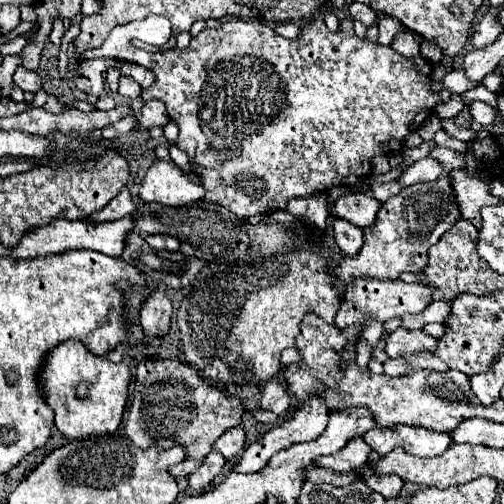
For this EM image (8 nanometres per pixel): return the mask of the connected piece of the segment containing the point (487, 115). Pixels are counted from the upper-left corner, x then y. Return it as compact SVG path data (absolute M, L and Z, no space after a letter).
M474 101L474 103L470 105L470 115L472 115L472 119L474 119L476 123L480 123L480 125L484 125L484 127L494 121L494 109L492 109L490 105L482 103L482 101Z

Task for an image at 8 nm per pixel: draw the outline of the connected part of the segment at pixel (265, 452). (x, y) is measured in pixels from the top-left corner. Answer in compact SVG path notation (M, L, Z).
M310 397L310 399L306 401L306 405L302 405L302 409L300 409L292 419L280 423L278 427L270 429L270 431L264 433L260 439L256 439L254 443L250 443L248 449L246 449L246 451L240 455L240 459L236 461L234 471L248 475L248 473L256 473L256 471L264 469L274 453L278 453L278 451L282 451L282 449L286 449L286 447L290 447L290 445L316 439L316 437L324 431L326 423L328 423L328 409L326 409L326 405L322 403L320 397L318 397L318 399L316 399L316 397Z

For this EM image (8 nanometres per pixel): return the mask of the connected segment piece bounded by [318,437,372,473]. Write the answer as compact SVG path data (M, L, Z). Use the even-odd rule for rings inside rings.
M356 437L348 445L344 445L340 451L318 459L318 465L328 467L328 469L334 469L338 473L356 471L360 465L364 465L368 461L370 451L372 449L364 443L364 439L362 437Z

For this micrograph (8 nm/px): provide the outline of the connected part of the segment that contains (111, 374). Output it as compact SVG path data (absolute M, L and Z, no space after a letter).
M80 341L58 343L46 355L46 365L40 371L40 389L46 403L54 411L54 421L58 431L68 439L86 439L90 435L114 433L122 421L122 413L128 401L128 385L130 385L130 369L126 363L112 363L106 357L92 355Z

